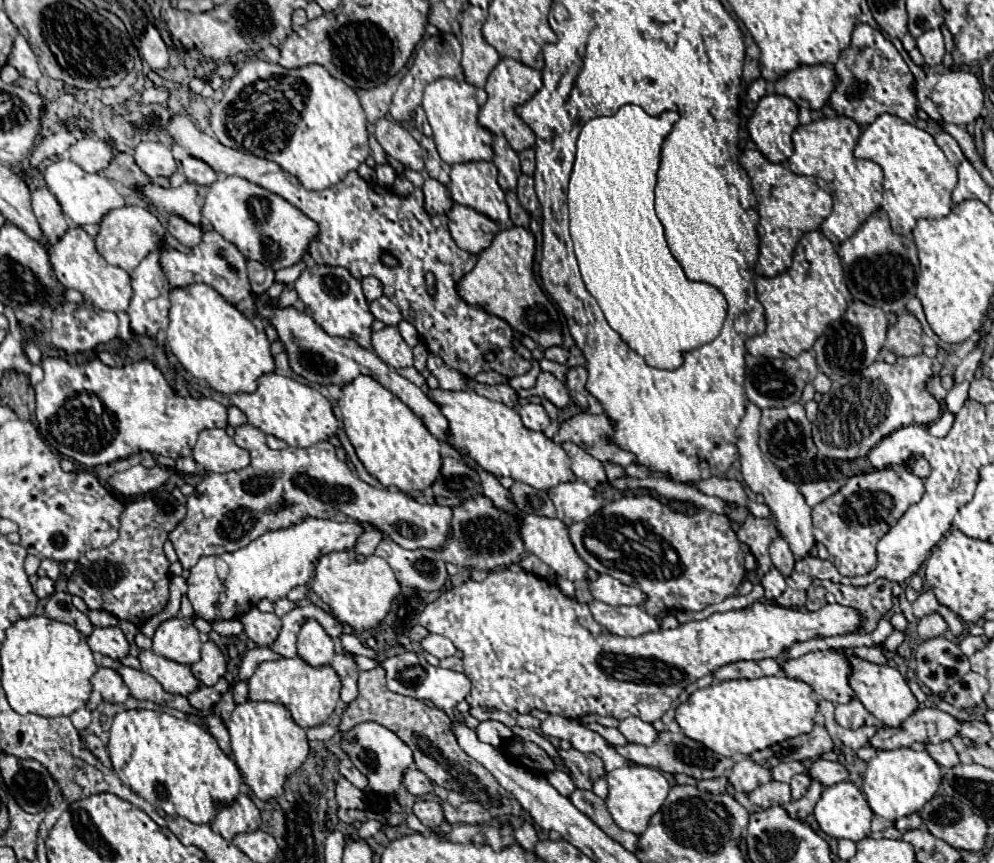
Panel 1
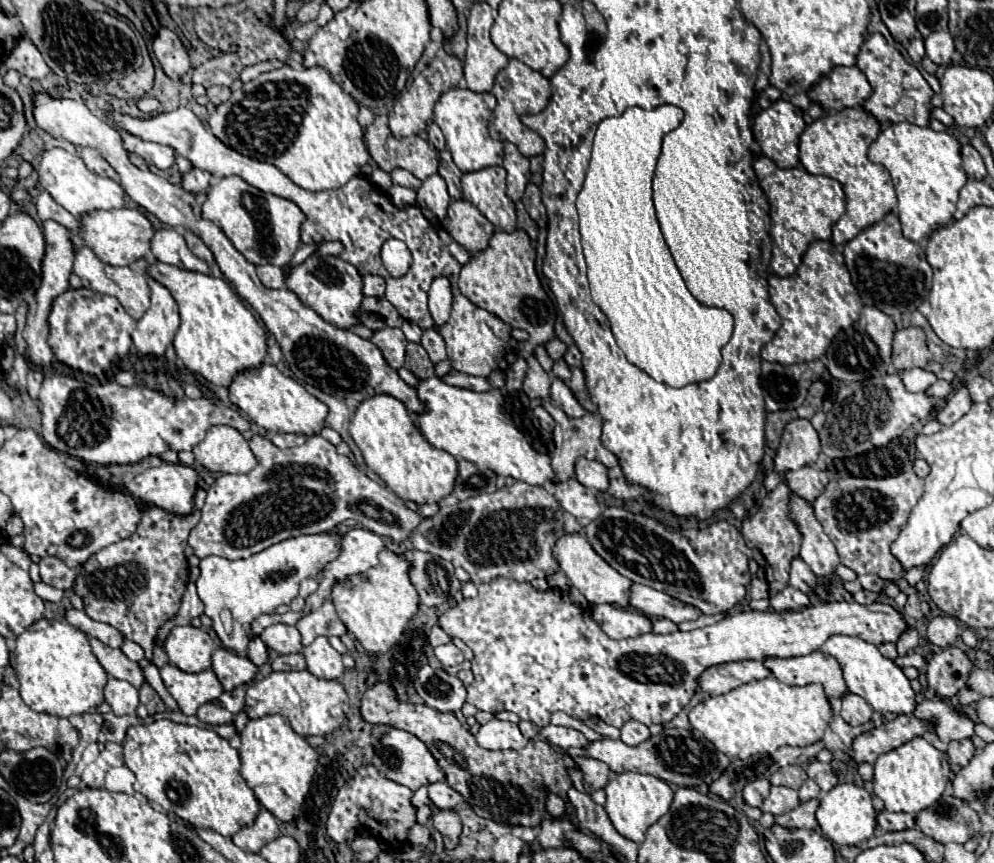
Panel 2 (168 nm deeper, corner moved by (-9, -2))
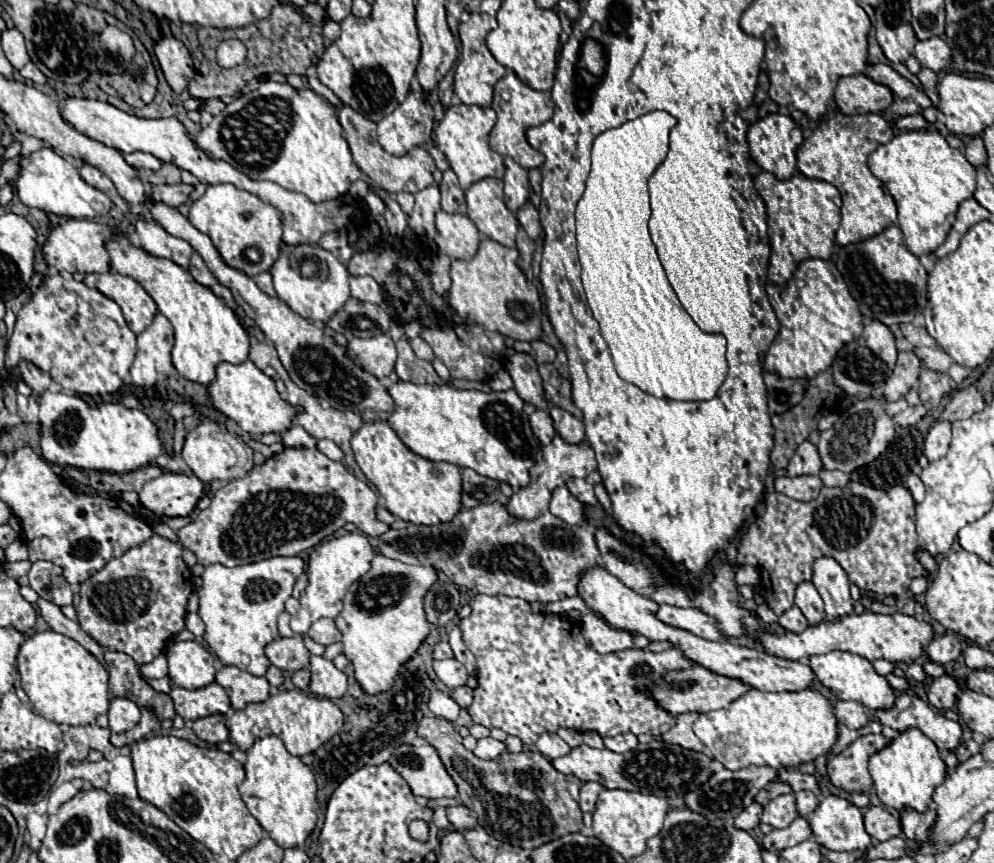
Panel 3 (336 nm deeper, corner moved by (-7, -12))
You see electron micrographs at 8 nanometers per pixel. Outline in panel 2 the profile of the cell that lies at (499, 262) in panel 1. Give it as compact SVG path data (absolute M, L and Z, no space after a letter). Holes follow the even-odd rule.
M497 231L489 247L481 251L469 265L463 265L459 275L461 293L477 307L497 315L511 327L529 333L529 343L545 345L555 339L555 305L541 287L535 273L535 249L525 231Z

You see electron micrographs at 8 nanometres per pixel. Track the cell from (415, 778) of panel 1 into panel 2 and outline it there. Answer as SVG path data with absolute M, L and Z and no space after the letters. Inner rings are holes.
M445 781L429 783L427 789L429 789L429 799L437 809L455 809L463 801L463 797L457 791L453 791Z

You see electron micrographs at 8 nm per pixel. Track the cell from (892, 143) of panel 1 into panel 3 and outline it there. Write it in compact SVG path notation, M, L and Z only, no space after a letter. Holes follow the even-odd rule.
M935 129L903 131L895 135L889 143L879 145L869 155L869 169L879 181L883 181L895 199L903 241L915 255L931 253L945 241L959 203L973 197L977 187L975 167L961 151L949 147Z

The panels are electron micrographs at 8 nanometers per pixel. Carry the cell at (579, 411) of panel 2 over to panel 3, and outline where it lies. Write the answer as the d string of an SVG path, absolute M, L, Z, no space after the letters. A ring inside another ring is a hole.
M553 407L551 417L555 421L555 429L561 439L565 439L567 443L583 443L585 441L583 423L579 419L575 419L571 413L567 413L559 407Z

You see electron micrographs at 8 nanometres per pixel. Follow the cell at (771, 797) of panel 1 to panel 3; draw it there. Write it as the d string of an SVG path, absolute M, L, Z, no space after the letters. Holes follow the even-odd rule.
M787 793L771 799L771 803L763 809L761 823L769 823L773 827L789 827L797 817L799 813L795 809L795 795Z

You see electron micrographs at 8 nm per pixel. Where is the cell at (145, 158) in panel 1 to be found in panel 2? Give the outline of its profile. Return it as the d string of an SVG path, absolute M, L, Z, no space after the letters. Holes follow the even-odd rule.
M137 141L135 153L141 155L149 165L155 165L157 169L169 169L175 163L175 151L165 145L157 145L151 141Z

